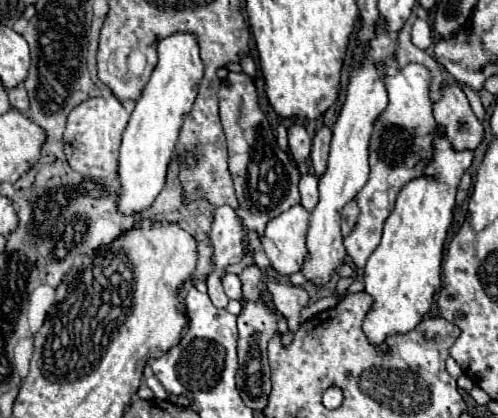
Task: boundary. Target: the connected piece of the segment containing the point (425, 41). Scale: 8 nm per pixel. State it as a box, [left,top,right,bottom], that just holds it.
[412,19,432,51]

